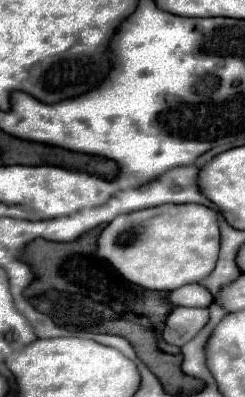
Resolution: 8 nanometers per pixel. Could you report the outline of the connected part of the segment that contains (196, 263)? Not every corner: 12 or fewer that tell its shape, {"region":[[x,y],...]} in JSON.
{"region":[[159,205],[113,219],[97,255],[129,283],[211,275],[217,213]]}

